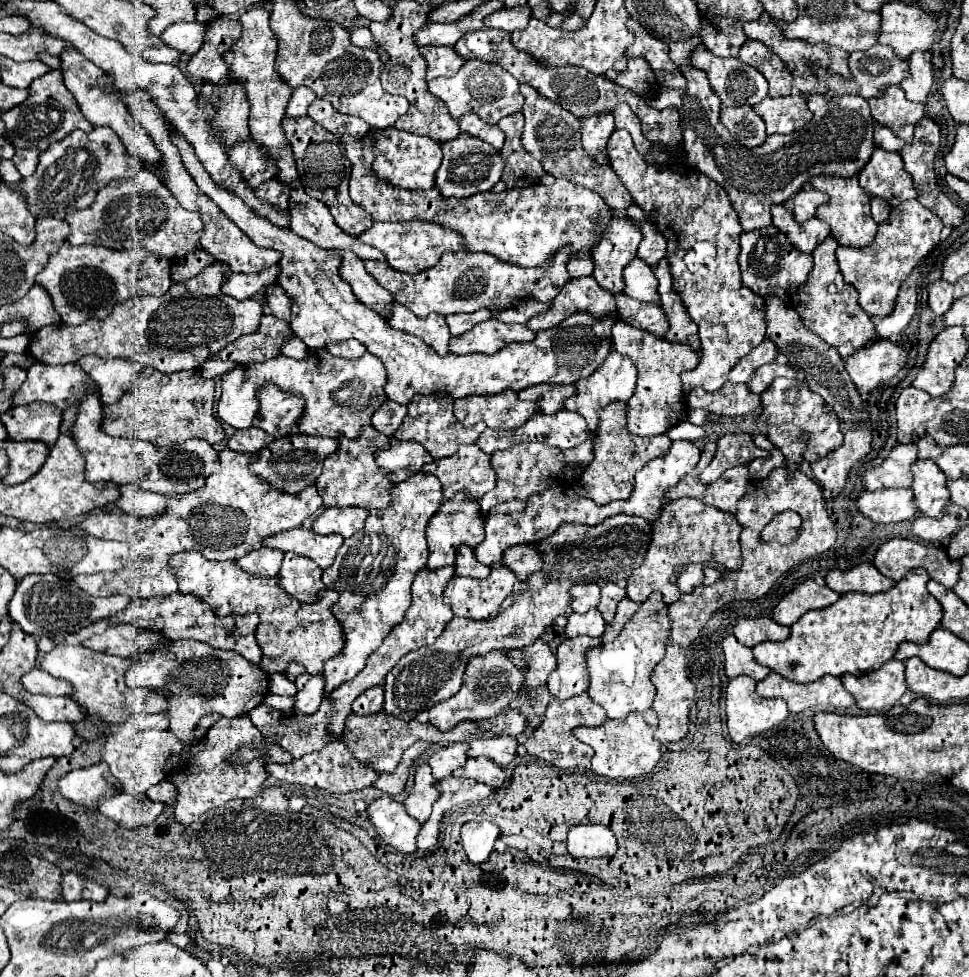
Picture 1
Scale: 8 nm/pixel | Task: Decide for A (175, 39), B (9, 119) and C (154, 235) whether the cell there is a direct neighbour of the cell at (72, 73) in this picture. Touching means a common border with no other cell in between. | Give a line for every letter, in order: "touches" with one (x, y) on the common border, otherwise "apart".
A: apart
B: touches (75, 100)
C: touches (148, 169)

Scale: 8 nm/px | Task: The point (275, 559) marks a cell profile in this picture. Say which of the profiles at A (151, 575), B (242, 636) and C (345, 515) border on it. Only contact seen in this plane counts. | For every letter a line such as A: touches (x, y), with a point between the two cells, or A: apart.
A: touches (248, 553)
B: apart
C: apart

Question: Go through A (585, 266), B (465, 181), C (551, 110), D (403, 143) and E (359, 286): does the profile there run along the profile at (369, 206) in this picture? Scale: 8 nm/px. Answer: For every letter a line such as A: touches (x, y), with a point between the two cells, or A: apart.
A: touches (582, 248)
B: touches (461, 197)
C: touches (585, 188)
D: touches (386, 182)
E: apart

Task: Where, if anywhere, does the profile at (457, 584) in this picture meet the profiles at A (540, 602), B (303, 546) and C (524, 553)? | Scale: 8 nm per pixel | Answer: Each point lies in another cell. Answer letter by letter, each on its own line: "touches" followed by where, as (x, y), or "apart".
A: touches (478, 619)
B: apart
C: touches (511, 570)

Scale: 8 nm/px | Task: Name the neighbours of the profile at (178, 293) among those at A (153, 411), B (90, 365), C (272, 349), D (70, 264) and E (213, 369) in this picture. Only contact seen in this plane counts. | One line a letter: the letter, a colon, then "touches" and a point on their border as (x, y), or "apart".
A: touches (168, 373)
B: touches (111, 359)
C: touches (240, 336)
D: touches (114, 307)
E: touches (204, 362)

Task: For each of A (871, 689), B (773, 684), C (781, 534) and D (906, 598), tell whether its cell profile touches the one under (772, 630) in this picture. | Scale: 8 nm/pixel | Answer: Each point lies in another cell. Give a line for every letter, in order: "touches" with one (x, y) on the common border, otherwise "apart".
A: apart
B: apart
C: apart
D: touches (773, 641)

